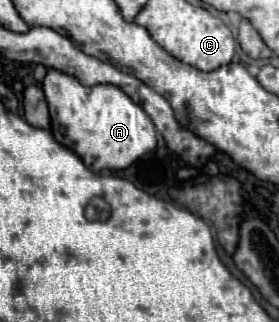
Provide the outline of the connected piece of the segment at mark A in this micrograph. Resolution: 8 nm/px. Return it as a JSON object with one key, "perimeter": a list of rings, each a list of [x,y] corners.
{"perimeter":[[[49,69],[43,79],[43,93],[49,103],[53,137],[63,147],[77,153],[81,161],[93,171],[127,169],[157,145],[153,121],[115,85],[85,87],[75,77],[57,69]]]}

